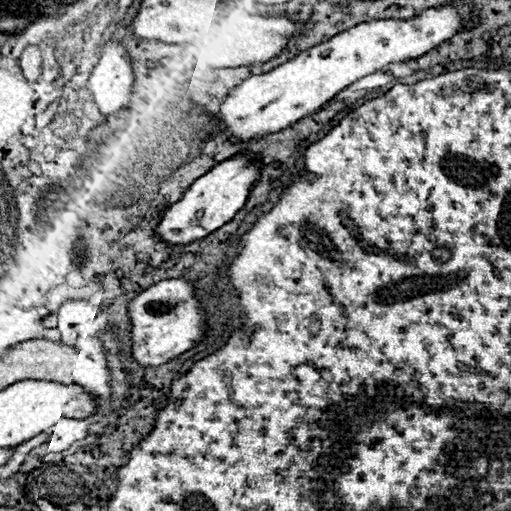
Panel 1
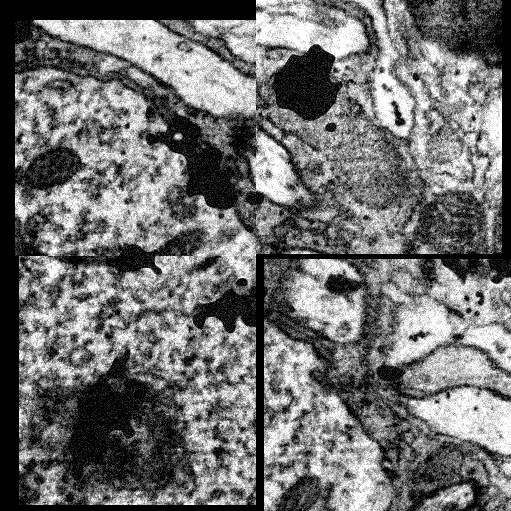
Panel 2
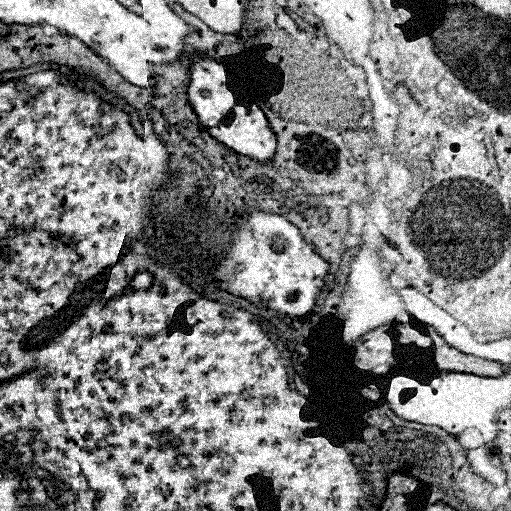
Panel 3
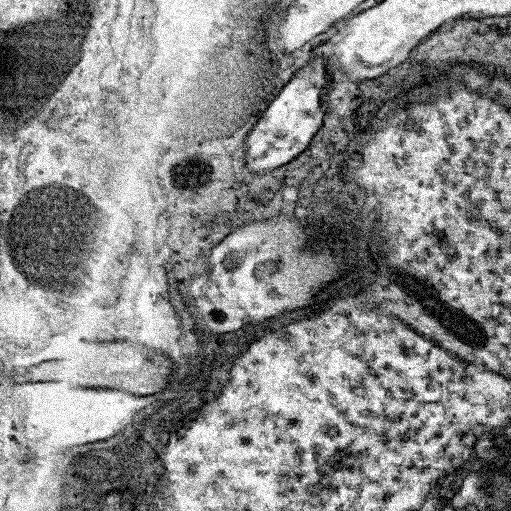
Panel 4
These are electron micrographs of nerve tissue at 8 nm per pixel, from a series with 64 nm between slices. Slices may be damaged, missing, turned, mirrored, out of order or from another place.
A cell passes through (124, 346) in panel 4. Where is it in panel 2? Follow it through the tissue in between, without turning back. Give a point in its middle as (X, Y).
(454, 367)

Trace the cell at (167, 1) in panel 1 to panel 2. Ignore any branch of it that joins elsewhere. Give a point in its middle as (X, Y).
(289, 19)

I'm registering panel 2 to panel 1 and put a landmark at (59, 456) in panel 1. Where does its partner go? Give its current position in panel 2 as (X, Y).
(449, 436)

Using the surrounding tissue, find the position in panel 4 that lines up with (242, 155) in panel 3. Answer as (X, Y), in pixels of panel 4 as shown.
(266, 175)

